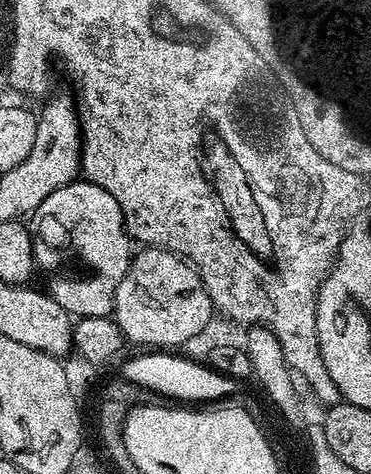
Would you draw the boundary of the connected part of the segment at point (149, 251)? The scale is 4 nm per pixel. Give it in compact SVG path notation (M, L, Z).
M142 247L133 254L128 271L116 287L114 296L114 312L112 314L117 321L123 338L127 342L135 341L142 347L174 347L170 345L182 345L193 337L198 337L210 325L210 320L216 317L216 310L208 291L204 287L198 270L190 264L185 257L170 252L168 249L155 249Z

